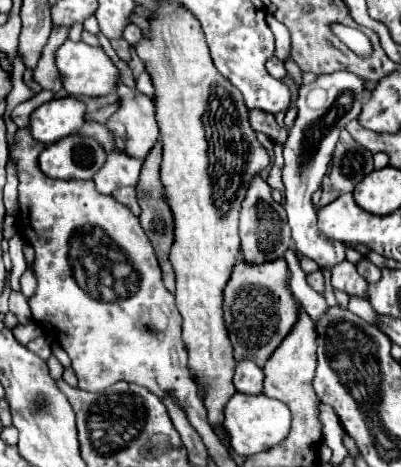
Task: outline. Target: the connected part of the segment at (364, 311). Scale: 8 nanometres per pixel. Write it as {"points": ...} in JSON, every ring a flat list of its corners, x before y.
{"points":[[350,298,350,304,348,304,348,310,350,312,354,312,356,316,360,316,360,318,364,318,364,320,368,320,370,324,378,324,380,322,380,314,372,308,372,304,368,302,368,300,362,300,362,298]]}

